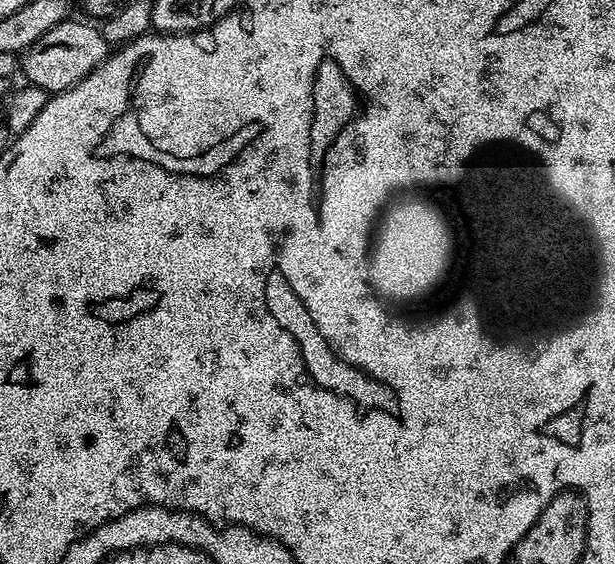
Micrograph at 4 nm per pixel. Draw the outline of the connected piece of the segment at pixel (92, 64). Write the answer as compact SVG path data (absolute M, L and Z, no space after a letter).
M67 20L56 24L56 28L48 28L36 44L27 47L20 54L22 74L31 86L39 86L47 94L59 94L76 85L84 76L88 76L111 53L111 43L104 40L101 29L97 25L86 22Z

